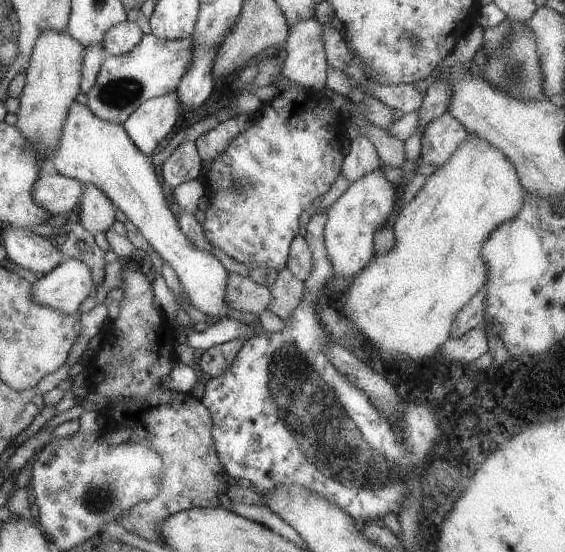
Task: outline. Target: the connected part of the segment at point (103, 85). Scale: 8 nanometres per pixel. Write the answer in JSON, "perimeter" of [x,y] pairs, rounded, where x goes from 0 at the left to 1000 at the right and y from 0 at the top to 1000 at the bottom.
{"perimeter":[[[267,60],[257,62],[228,96],[193,100],[175,127],[168,154],[152,172],[158,197],[181,217],[218,225],[251,187],[313,165],[324,134],[335,129],[343,107],[338,82],[338,65],[290,72]]]}

